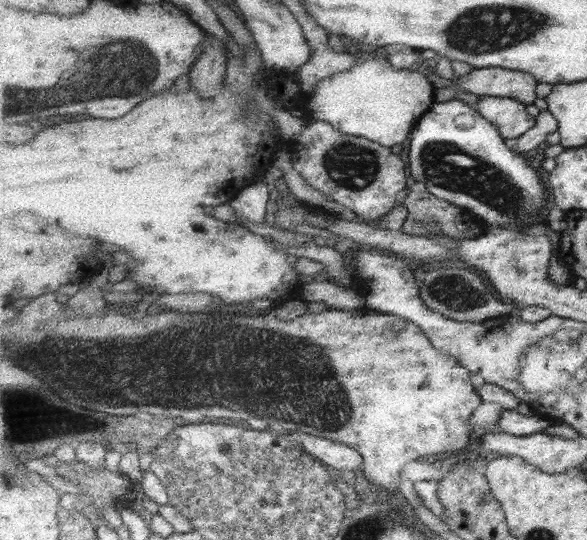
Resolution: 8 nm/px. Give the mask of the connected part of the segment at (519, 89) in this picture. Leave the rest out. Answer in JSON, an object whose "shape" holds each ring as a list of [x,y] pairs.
{"shape":[[[502,67],[471,69],[468,74],[455,78],[452,88],[436,90],[436,101],[456,99],[458,91],[468,91],[478,96],[509,97],[526,105],[537,99],[538,81],[525,71],[513,71]]]}

